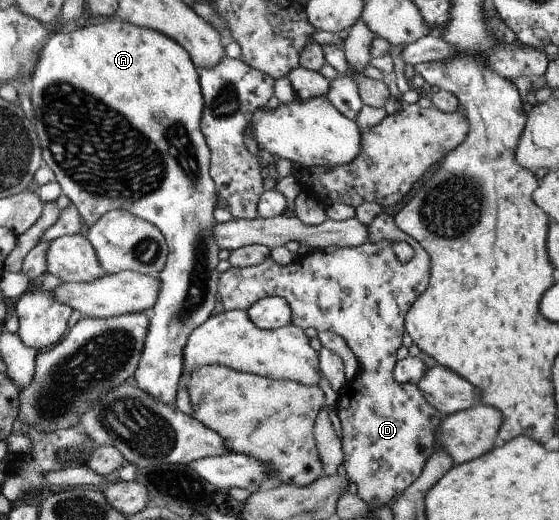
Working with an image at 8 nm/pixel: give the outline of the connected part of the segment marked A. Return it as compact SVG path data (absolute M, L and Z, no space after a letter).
M115 16L95 20L94 22L86 22L81 24L79 29L75 29L70 33L56 31L51 34L47 43L40 50L40 56L30 77L32 85L30 100L33 103L33 107L35 107L33 123L36 127L38 142L42 147L43 164L48 165L53 170L62 192L69 197L71 203L78 209L85 225L90 228L98 219L101 219L102 215L111 210L127 210L134 216L157 226L166 239L168 245L166 266L161 273L156 275L161 280L161 289L156 304L149 313L150 322L147 337L144 341L141 359L131 380L144 392L147 392L147 395L151 395L153 399L172 408L176 407L175 396L177 395L178 381L184 369L185 344L189 334L195 331L202 323L205 323L205 320L209 319L212 316L211 313L215 311L220 278L217 264L220 261L218 253L221 247L214 236L214 227L217 222L213 216L213 210L222 202L218 195L216 183L210 174L212 153L200 128L200 121L204 114L204 99L199 78L199 69L192 62L189 52L183 49L179 42L154 29L136 26Z

